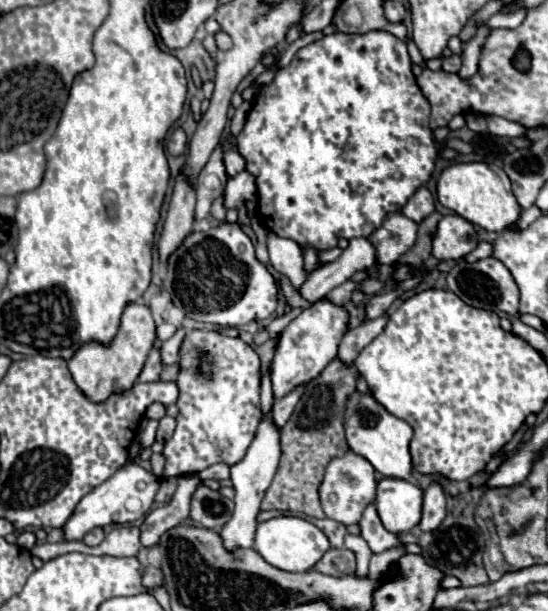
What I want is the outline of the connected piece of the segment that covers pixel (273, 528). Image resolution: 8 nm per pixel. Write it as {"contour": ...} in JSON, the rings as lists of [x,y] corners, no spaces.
{"contour":[[[278,516],[278,518],[272,518],[268,522],[258,524],[254,550],[268,564],[272,564],[280,570],[308,572],[320,562],[322,554],[326,554],[326,550],[330,550],[330,542],[324,536],[324,532],[320,532],[312,522],[308,522],[304,518],[296,518],[296,516]]]}

